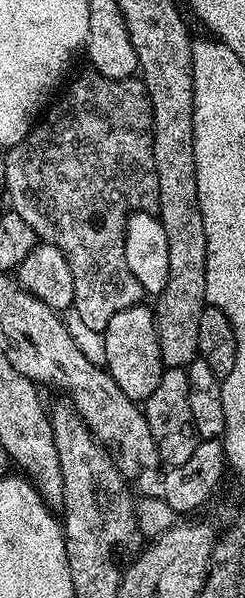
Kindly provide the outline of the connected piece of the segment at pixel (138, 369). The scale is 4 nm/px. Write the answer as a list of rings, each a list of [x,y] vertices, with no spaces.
[[[146,304],[125,307],[125,311],[117,311],[113,319],[103,328],[105,339],[105,359],[107,374],[114,379],[117,387],[129,395],[129,399],[145,403],[149,395],[153,395],[157,383],[161,383],[161,375],[165,368],[161,359],[161,347],[157,339],[155,315]]]

